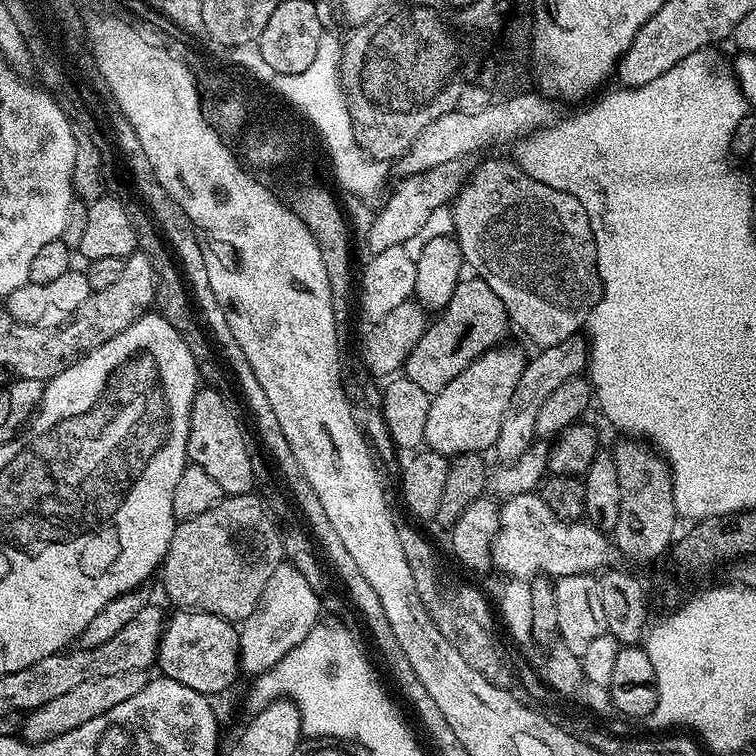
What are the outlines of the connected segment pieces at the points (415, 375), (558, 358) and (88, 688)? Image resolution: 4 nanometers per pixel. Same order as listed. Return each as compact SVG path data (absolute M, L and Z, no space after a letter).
M479 278L461 279L456 285L450 302L439 313L434 322L429 323L428 329L418 338L418 346L410 350L410 358L402 369L403 375L410 382L422 386L430 394L443 390L452 379L462 374L471 363L486 354L492 348L505 343L510 321L506 306L502 306L502 298L486 286Z
M580 334L571 336L558 346L541 349L527 361L526 366L516 384L512 400L502 420L499 437L494 447L501 461L513 462L529 449L537 437L537 420L540 417L542 405L558 390L564 382L577 379L589 365L589 344Z
M126 670L126 674L109 674L103 678L90 678L87 682L81 682L79 686L70 689L67 694L61 694L60 697L46 702L46 706L38 706L33 712L27 713L24 718L22 738L28 744L41 744L50 742L62 734L70 734L70 730L78 730L78 726L84 725L85 722L91 722L93 718L106 714L106 710L114 710L114 706L119 706L121 702L134 698L134 694L138 694L148 685L149 679L149 673L145 670Z

